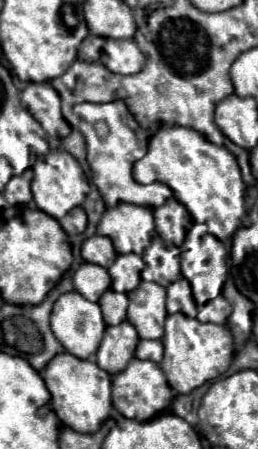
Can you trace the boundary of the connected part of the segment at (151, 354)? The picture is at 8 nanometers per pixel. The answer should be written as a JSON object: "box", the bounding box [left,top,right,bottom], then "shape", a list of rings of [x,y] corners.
{"box":[135,340,163,362],"shape":[[[139,340],[137,350],[135,350],[135,358],[141,360],[151,360],[151,362],[161,362],[163,358],[163,344],[161,340]]]}

